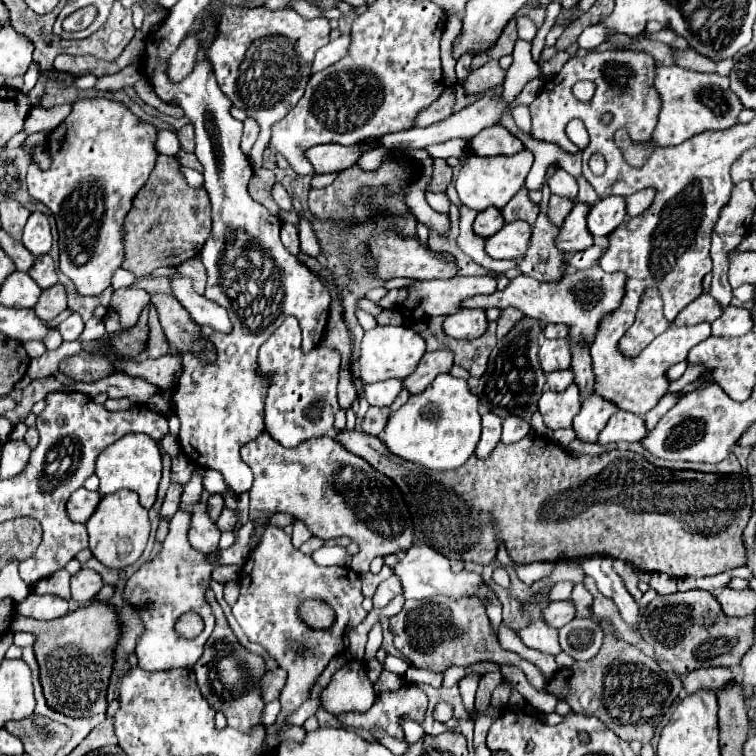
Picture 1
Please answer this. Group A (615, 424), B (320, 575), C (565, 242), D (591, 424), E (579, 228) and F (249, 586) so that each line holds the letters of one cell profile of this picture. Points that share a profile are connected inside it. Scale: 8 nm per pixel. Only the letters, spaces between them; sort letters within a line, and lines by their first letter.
A
B F
C E
D

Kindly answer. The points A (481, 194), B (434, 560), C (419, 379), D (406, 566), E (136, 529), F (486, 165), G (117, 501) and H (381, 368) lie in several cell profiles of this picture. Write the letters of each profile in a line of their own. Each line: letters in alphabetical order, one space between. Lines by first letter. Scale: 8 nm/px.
A F
B D
C
E G
H

